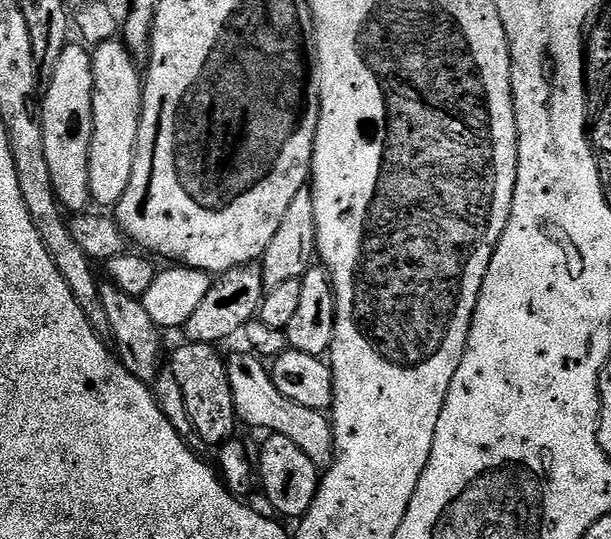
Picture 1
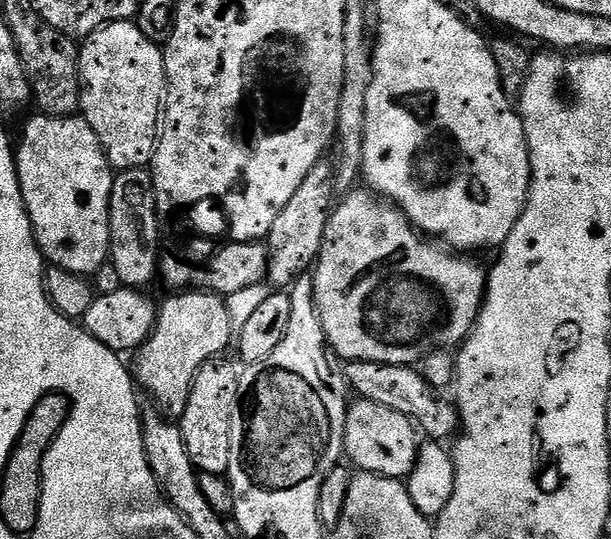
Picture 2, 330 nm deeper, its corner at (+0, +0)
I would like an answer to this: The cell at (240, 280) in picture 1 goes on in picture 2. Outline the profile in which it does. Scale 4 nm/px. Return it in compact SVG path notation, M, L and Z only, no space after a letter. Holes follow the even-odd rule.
M321 158L314 170L310 170L310 174L306 174L306 178L302 178L302 186L298 186L294 198L290 198L290 202L286 202L286 206L282 206L282 214L278 214L278 218L274 218L274 226L270 226L266 237L268 246L268 274L267 279L272 280L271 287L276 290L291 289L292 283L299 276L305 275L315 265L316 257L320 255L320 247L324 241L326 234L326 226L328 225L329 215L334 207L334 168L331 163L327 164L327 159Z

